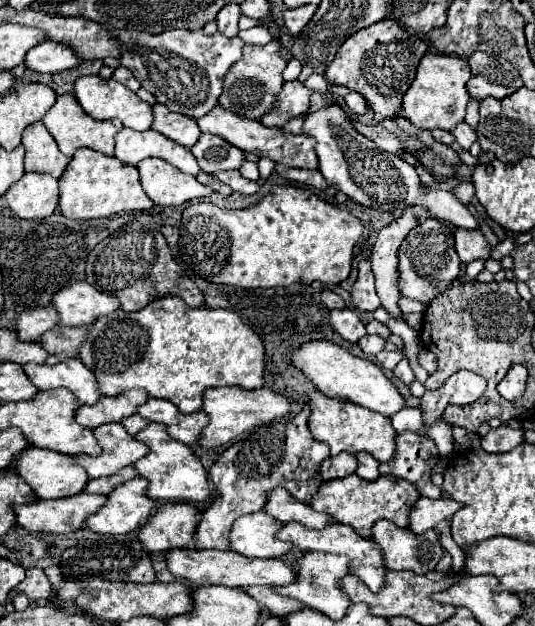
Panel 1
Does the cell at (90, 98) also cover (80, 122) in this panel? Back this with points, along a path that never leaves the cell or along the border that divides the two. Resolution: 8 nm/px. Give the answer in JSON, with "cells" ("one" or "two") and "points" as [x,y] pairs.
{"cells":"two","points":[[72,93],[81,105],[81,108],[93,120],[117,119],[121,121],[124,127]]}

